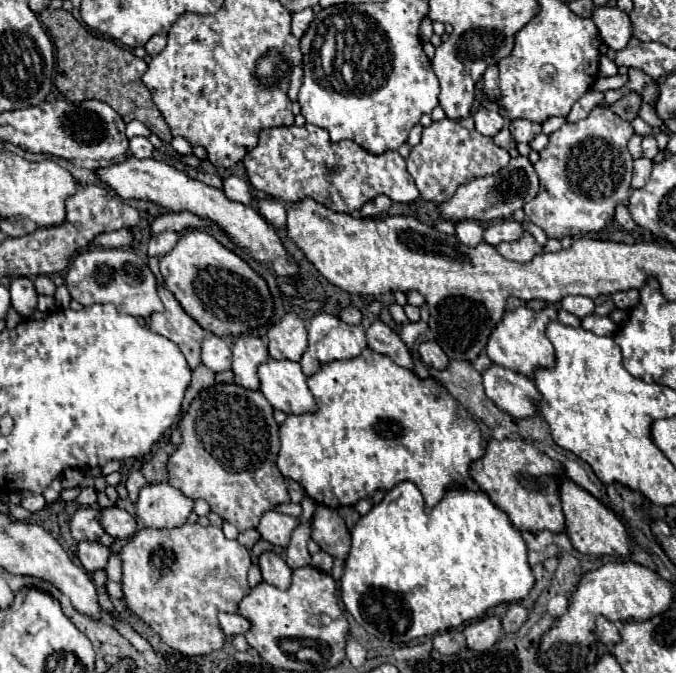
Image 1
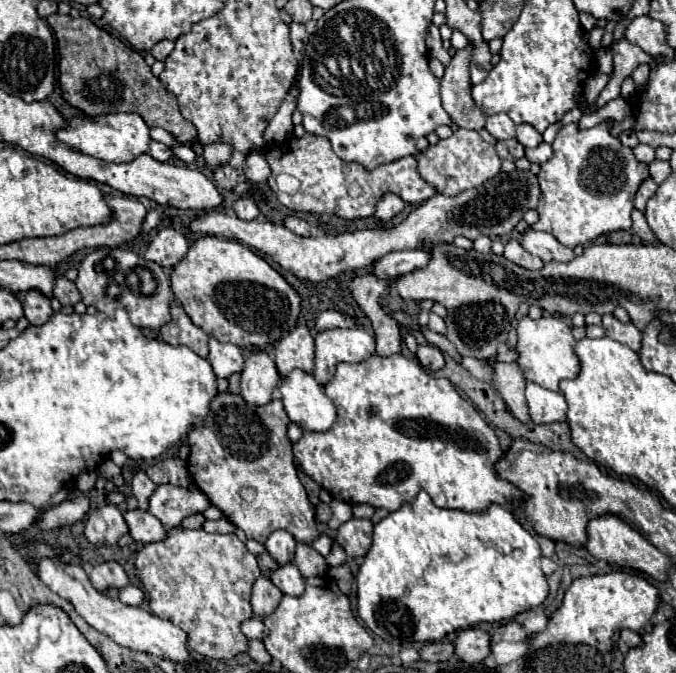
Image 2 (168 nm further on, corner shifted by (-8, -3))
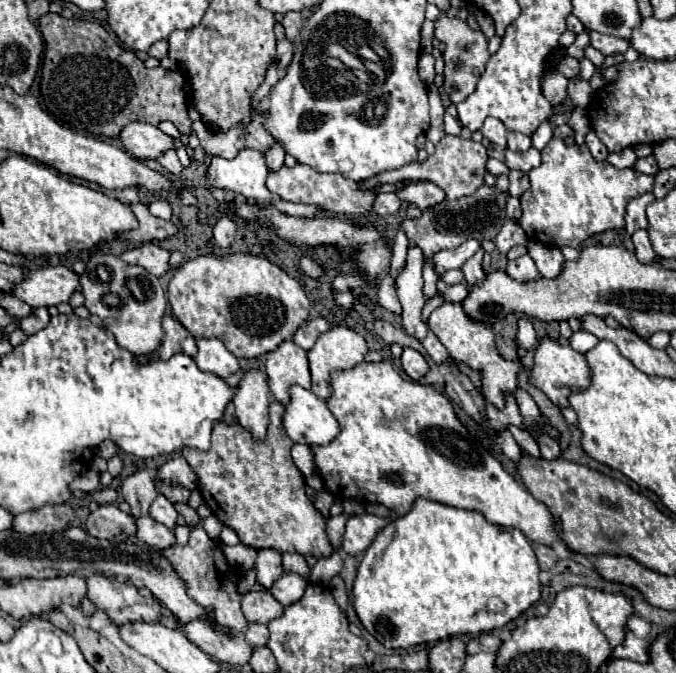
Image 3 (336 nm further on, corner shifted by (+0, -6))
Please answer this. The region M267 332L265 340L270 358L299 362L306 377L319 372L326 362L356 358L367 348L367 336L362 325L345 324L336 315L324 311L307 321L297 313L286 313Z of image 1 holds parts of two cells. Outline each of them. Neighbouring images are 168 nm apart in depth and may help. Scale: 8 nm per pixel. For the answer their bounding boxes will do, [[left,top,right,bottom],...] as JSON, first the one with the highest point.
[[299,311,367,377],[266,313,308,362]]

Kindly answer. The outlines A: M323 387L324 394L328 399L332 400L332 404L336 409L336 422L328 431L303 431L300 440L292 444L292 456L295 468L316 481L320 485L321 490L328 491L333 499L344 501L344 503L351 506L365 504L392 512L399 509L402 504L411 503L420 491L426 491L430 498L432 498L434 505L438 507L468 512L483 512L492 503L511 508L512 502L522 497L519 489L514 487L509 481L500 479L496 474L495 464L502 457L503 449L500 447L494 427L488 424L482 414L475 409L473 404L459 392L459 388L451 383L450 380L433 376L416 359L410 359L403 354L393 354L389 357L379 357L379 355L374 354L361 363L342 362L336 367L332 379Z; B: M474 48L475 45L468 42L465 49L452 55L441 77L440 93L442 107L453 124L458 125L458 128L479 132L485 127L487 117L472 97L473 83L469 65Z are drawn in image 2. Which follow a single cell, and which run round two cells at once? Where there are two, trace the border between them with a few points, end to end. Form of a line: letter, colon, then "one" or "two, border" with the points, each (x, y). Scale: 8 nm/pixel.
A: one
B: one

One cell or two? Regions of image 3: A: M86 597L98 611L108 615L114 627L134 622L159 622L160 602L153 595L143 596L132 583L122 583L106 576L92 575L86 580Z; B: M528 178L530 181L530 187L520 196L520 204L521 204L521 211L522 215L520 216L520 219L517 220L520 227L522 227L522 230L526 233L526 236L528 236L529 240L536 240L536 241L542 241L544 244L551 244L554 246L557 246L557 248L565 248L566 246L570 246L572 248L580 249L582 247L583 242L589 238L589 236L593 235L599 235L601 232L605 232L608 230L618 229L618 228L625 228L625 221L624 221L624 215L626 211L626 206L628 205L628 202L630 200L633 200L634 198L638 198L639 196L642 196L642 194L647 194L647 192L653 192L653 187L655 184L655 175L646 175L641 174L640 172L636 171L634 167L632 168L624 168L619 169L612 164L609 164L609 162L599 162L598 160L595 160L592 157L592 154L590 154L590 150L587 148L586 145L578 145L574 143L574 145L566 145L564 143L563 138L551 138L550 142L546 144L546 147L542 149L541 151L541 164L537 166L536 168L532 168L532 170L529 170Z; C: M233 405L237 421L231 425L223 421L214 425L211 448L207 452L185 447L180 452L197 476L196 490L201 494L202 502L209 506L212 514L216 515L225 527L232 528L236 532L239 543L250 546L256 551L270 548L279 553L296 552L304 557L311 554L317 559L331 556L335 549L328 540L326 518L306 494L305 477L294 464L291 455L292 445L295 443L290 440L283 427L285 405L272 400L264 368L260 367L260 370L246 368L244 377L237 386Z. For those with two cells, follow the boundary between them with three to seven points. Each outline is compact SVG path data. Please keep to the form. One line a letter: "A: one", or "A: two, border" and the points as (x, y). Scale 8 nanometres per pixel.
A: one
B: one
C: two, border (272, 400), (268, 406), (269, 424), (263, 439), (254, 439), (236, 421)

